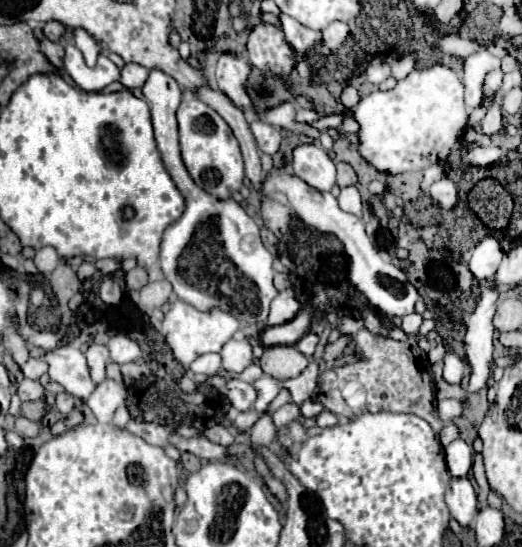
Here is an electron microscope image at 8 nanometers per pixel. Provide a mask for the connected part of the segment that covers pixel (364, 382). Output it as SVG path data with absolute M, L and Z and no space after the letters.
M367 329L351 335L351 347L359 349L359 359L343 367L327 367L319 371L315 399L335 415L357 417L365 411L391 411L391 413L415 413L425 419L433 429L439 429L439 417L435 413L435 397L431 395L431 375L427 355L413 341L395 341L385 335L375 335Z

